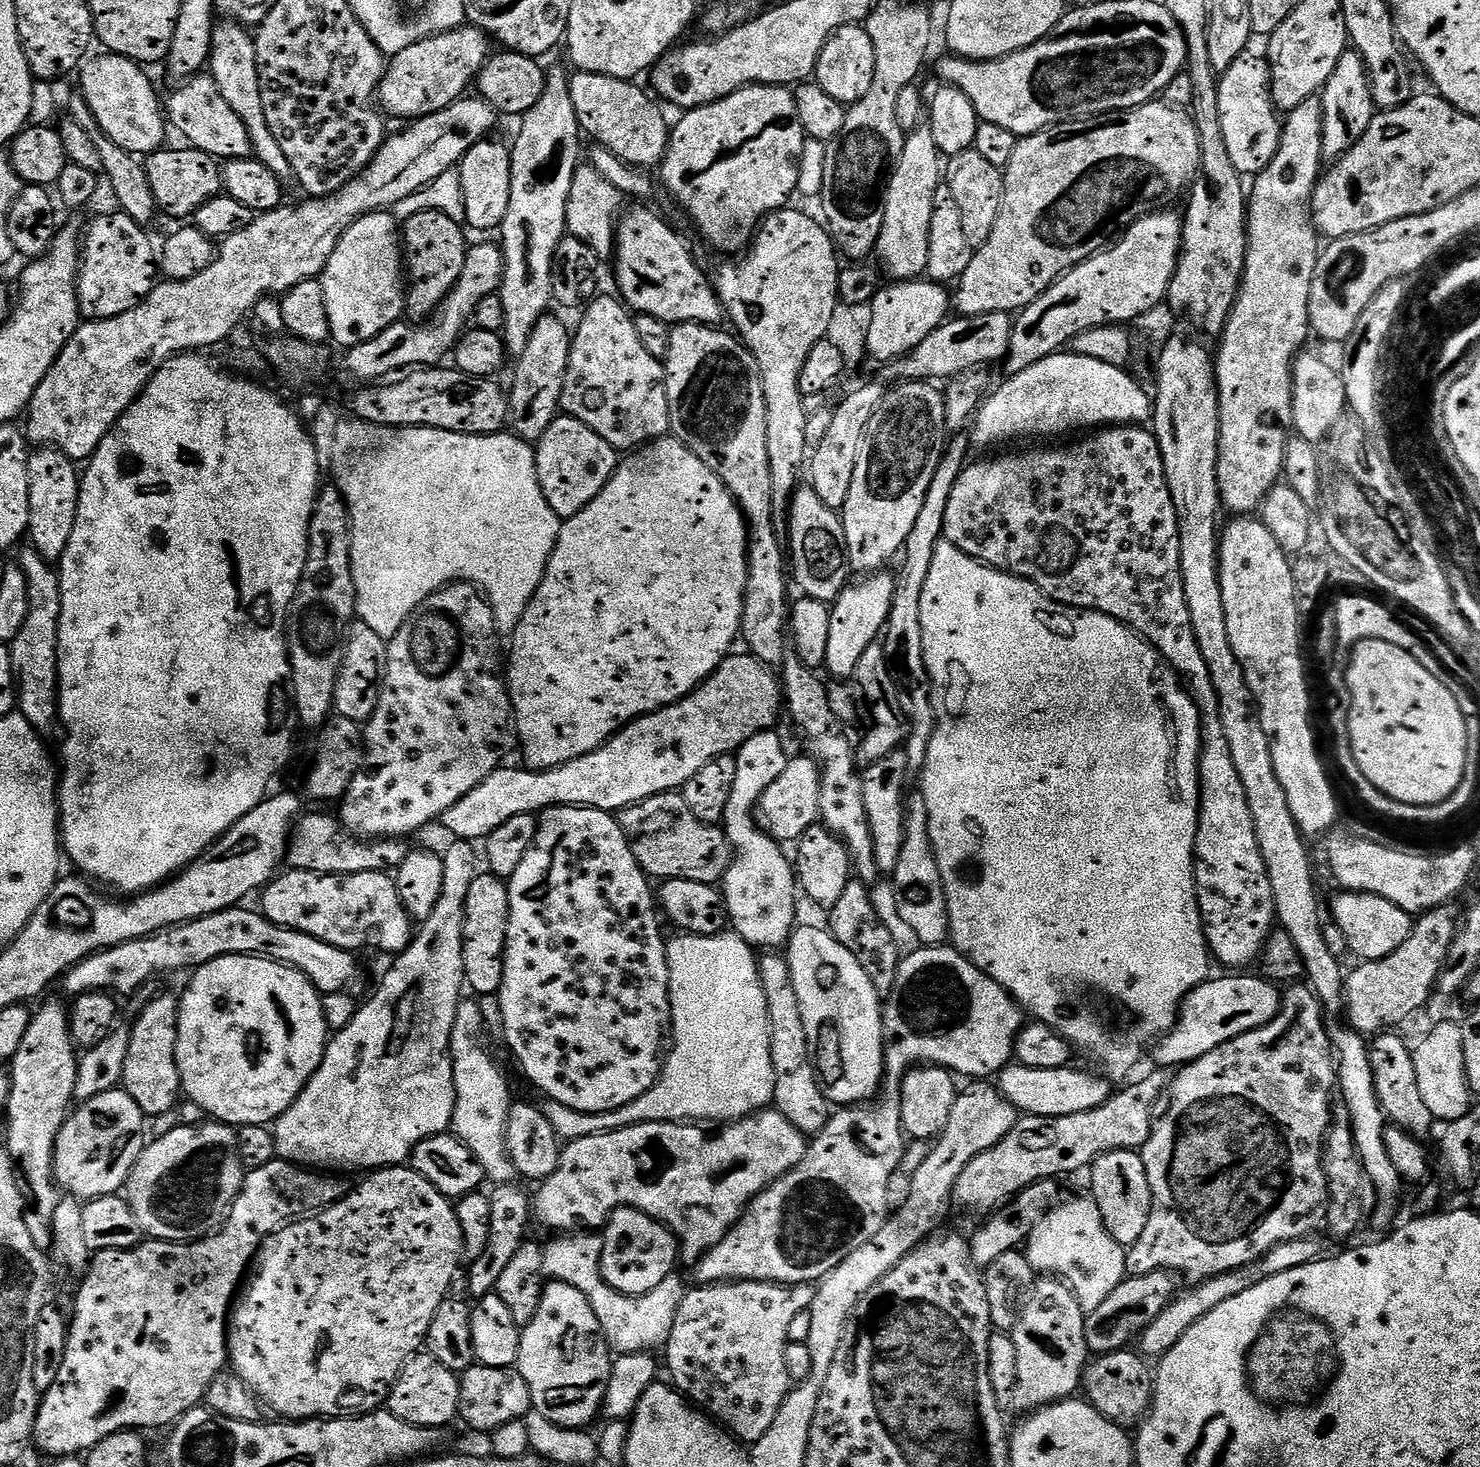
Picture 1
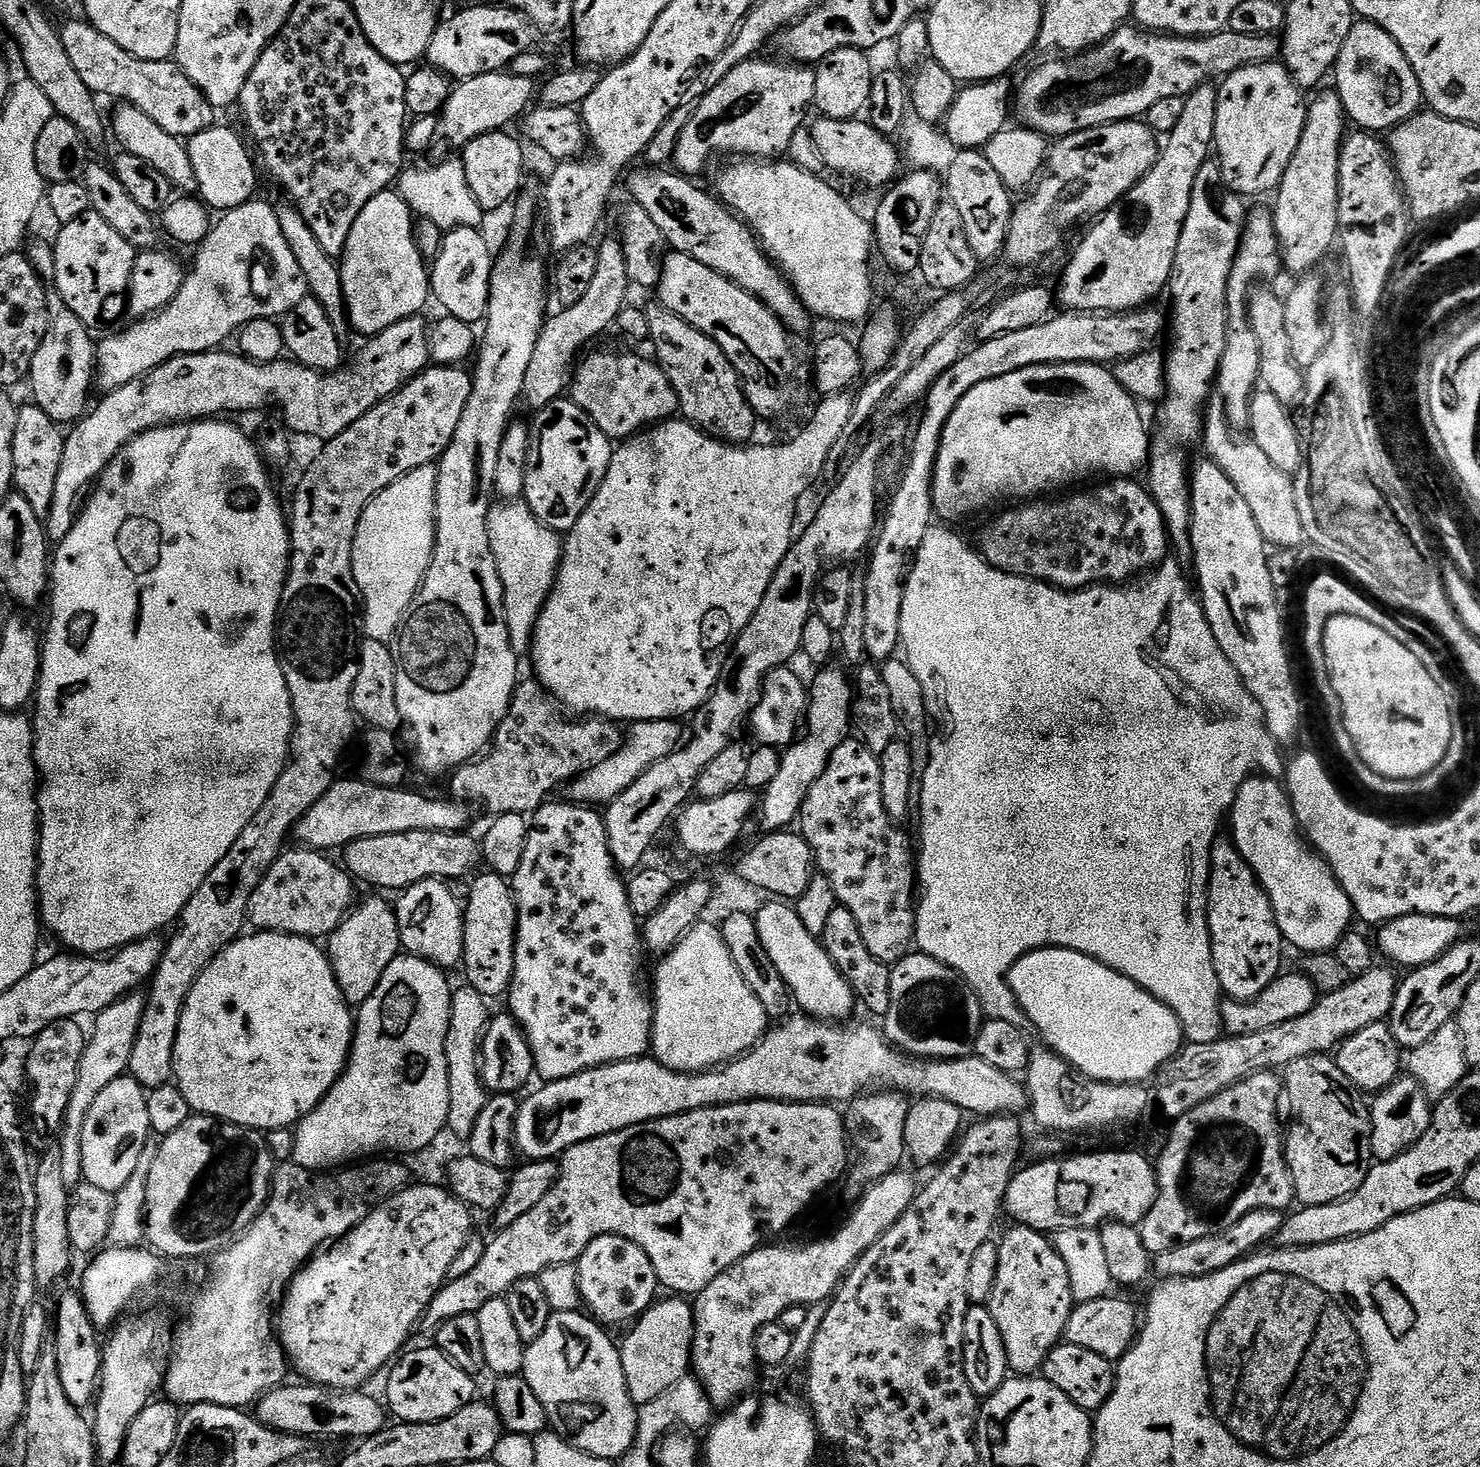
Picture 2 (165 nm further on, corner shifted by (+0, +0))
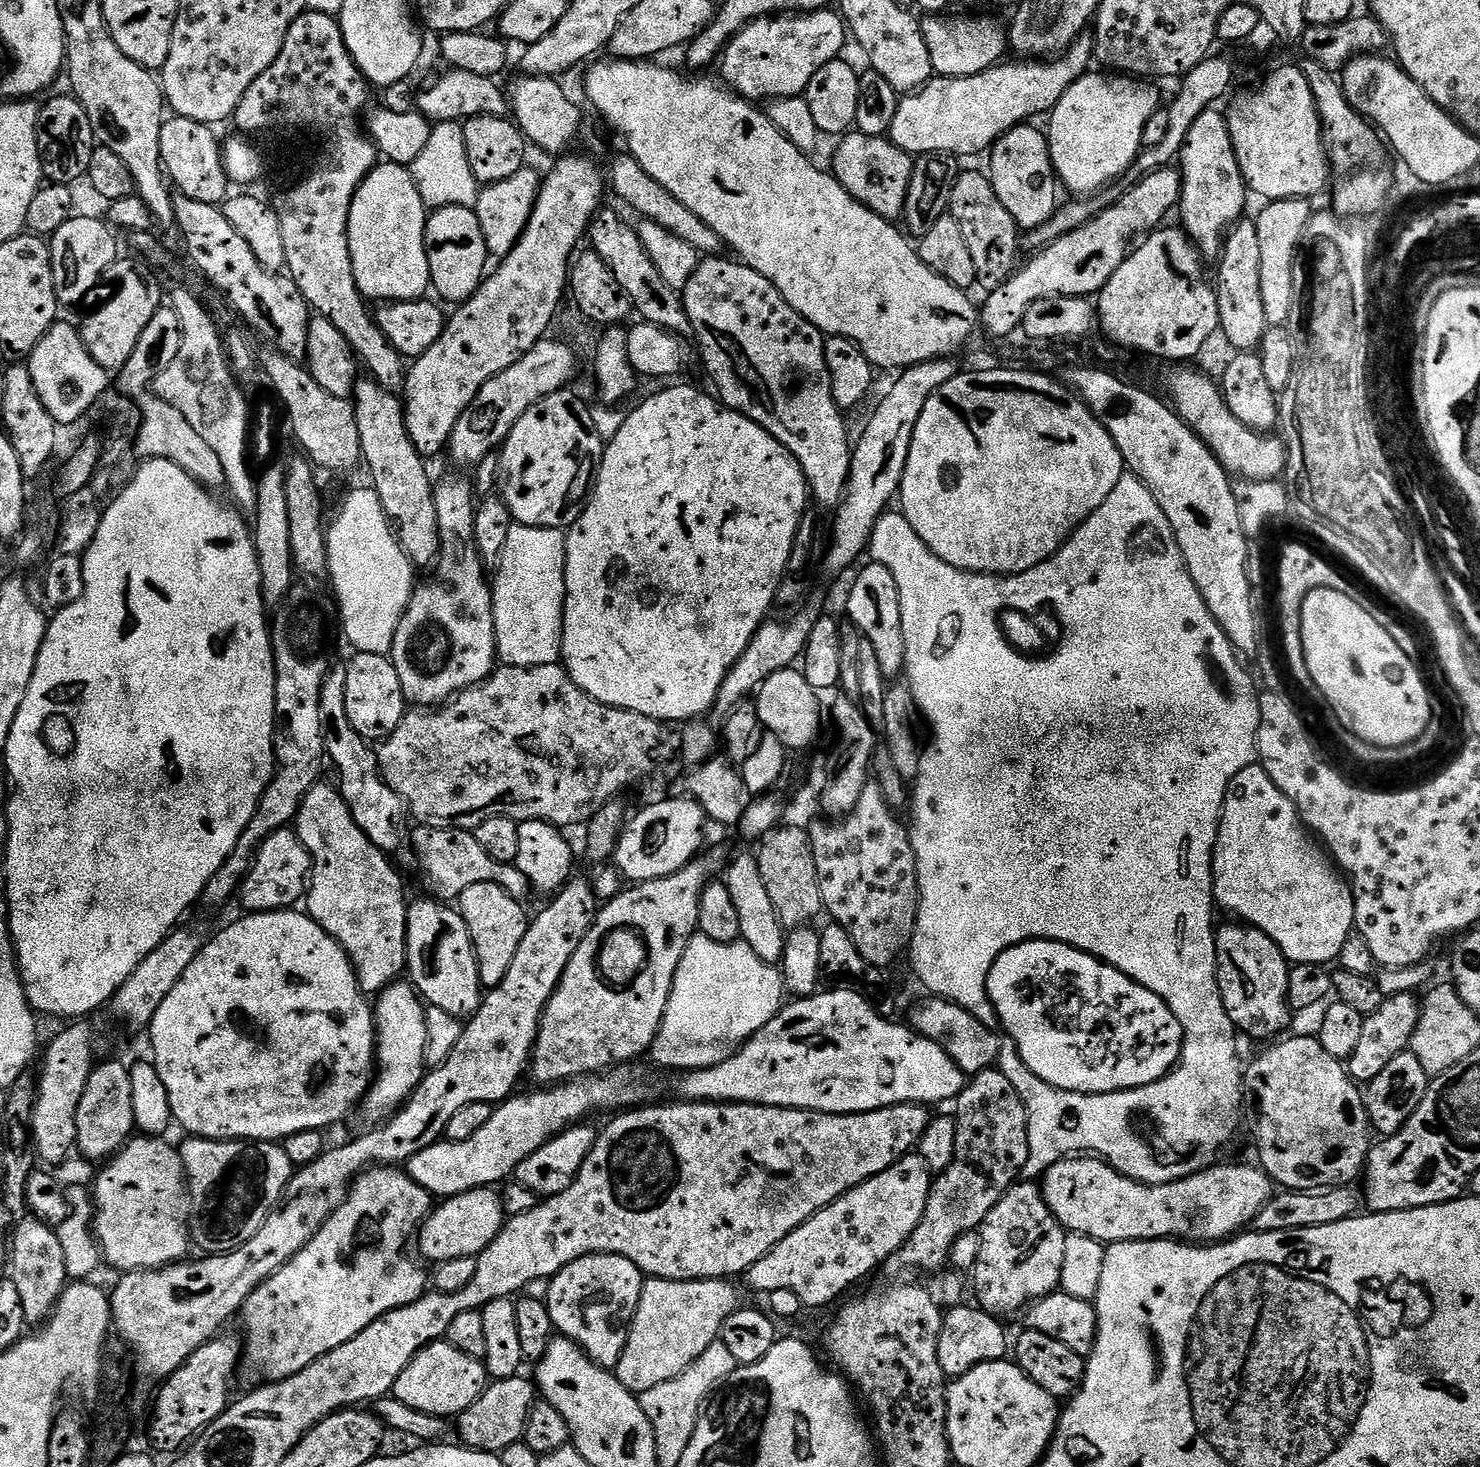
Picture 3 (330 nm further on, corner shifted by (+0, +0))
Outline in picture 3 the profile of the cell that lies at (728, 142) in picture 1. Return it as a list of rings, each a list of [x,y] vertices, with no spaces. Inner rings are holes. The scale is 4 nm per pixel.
[[[836,10],[764,16],[761,20],[747,24],[733,40],[724,45],[718,69],[724,75],[723,83],[749,102],[773,102],[803,97],[810,86],[810,78],[814,78],[814,74],[818,74],[818,70],[826,66],[826,62],[837,59],[843,53],[840,51],[844,48],[844,36],[846,37],[844,18]]]

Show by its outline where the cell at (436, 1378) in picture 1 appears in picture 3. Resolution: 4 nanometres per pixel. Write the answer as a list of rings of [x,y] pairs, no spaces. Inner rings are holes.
[[[447,1339],[428,1344],[417,1352],[416,1357],[398,1374],[398,1382],[394,1395],[398,1402],[406,1402],[406,1406],[414,1406],[414,1410],[422,1410],[426,1414],[455,1418],[461,1416],[490,1383],[488,1372],[484,1369],[483,1360],[470,1358],[470,1354],[462,1354],[462,1350],[454,1350]]]

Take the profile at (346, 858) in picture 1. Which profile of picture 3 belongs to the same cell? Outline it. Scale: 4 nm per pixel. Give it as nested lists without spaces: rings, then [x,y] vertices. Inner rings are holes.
[[[416,826],[410,832],[410,848],[411,844],[412,852],[416,855],[416,860],[420,863],[429,886],[437,892],[433,893],[445,901],[455,901],[462,894],[462,890],[470,890],[470,886],[478,882],[490,882],[494,886],[502,886],[502,890],[506,890],[510,898],[521,902],[527,901],[530,885],[526,874],[522,874],[522,870],[515,864],[494,862],[494,858],[490,858],[490,854],[482,850],[482,845],[478,843],[476,835],[467,828]]]

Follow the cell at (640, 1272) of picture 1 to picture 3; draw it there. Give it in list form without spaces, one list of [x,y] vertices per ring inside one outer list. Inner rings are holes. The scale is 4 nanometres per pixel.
[[[614,1254],[583,1256],[551,1277],[546,1301],[553,1329],[573,1340],[596,1364],[614,1370],[628,1341],[628,1329],[638,1310],[645,1275],[634,1262]]]

